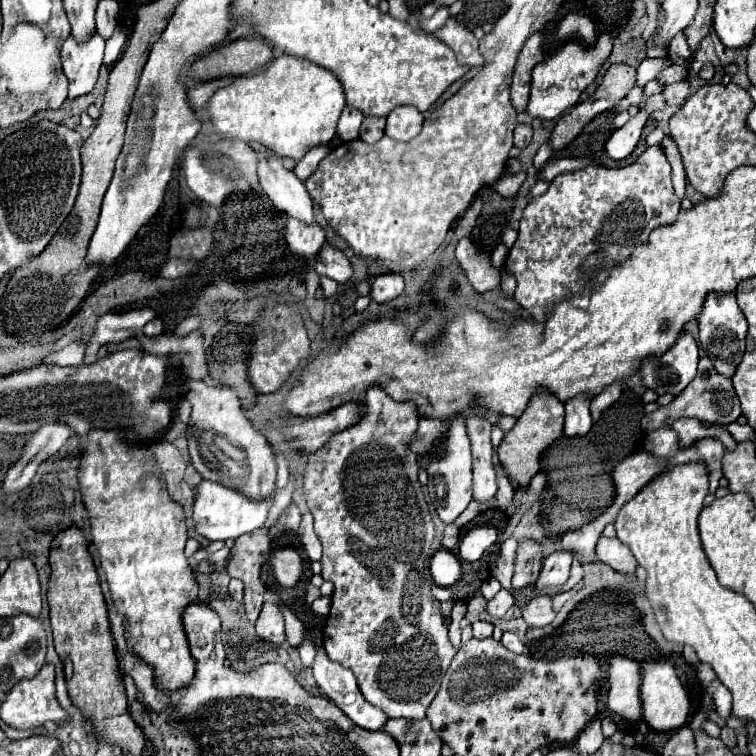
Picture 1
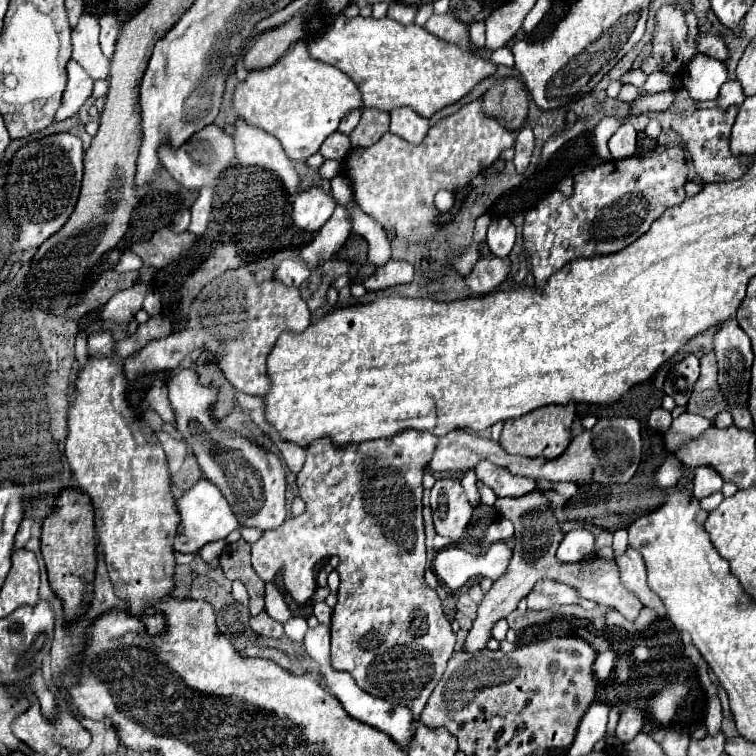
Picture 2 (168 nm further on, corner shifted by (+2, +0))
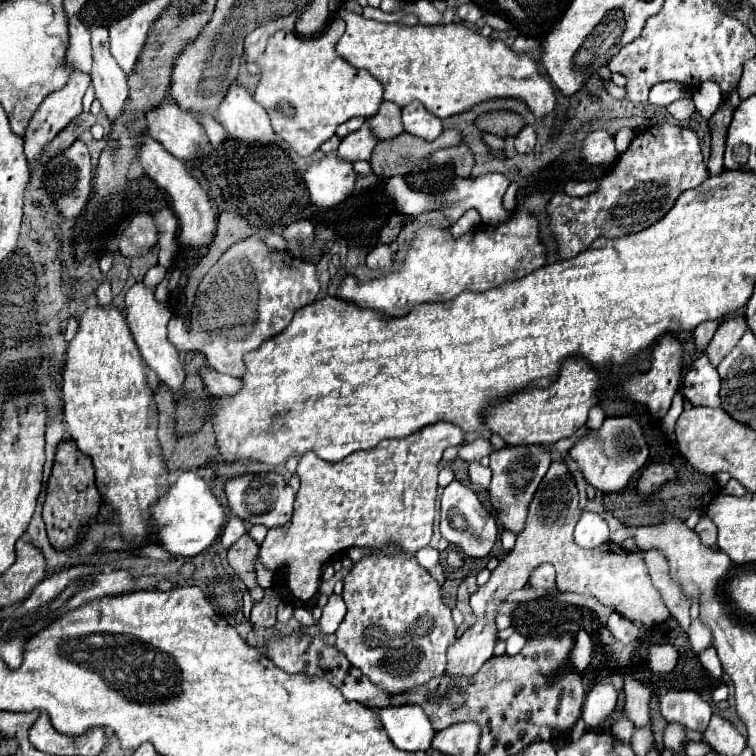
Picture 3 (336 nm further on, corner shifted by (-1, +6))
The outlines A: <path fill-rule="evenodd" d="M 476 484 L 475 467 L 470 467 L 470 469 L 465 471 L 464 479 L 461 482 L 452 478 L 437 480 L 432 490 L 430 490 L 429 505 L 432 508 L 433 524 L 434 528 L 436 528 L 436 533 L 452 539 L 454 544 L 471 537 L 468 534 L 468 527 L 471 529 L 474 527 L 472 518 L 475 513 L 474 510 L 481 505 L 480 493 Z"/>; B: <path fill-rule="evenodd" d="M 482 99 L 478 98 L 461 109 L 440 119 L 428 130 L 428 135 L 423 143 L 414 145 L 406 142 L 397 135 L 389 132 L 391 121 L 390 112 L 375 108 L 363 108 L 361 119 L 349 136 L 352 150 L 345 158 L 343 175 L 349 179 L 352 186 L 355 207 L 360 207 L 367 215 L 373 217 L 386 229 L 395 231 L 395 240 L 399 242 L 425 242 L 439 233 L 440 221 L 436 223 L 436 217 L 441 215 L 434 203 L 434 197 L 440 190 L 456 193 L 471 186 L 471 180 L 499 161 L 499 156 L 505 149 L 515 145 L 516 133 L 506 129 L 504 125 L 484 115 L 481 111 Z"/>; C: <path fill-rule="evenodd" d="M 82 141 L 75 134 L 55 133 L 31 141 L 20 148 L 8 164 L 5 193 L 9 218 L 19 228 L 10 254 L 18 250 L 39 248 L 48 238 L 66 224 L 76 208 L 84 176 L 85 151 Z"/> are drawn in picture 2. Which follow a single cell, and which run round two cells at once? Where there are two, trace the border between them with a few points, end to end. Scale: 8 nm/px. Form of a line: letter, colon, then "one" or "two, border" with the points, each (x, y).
A: two, border (461, 482), (460, 484), (466, 498), (474, 508)
B: two, border (388, 132), (366, 148), (353, 148)
C: one

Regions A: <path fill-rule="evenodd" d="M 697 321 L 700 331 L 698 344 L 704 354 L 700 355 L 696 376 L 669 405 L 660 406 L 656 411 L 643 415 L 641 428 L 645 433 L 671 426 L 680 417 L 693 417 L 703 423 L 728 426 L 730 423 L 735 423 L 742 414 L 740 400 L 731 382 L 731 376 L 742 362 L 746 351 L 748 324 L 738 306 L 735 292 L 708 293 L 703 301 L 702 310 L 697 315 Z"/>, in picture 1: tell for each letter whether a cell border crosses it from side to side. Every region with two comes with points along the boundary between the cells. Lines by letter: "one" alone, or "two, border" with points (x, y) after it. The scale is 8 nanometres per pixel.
A: two, border (703, 354), (707, 356), (719, 372), (730, 378)

